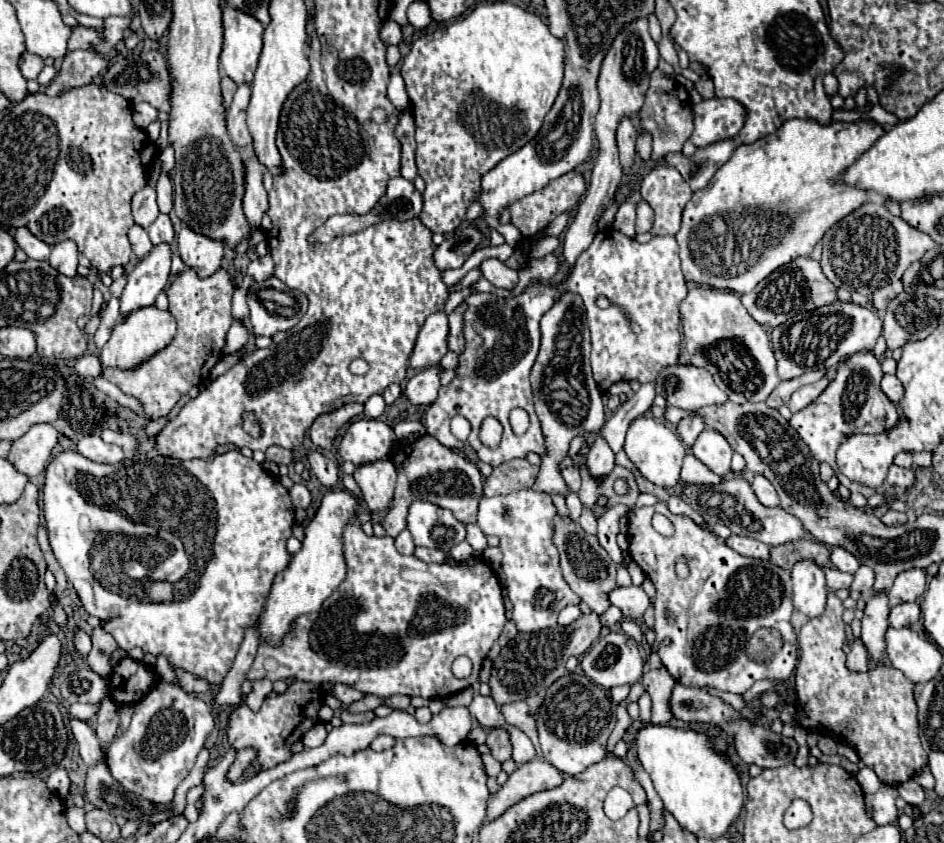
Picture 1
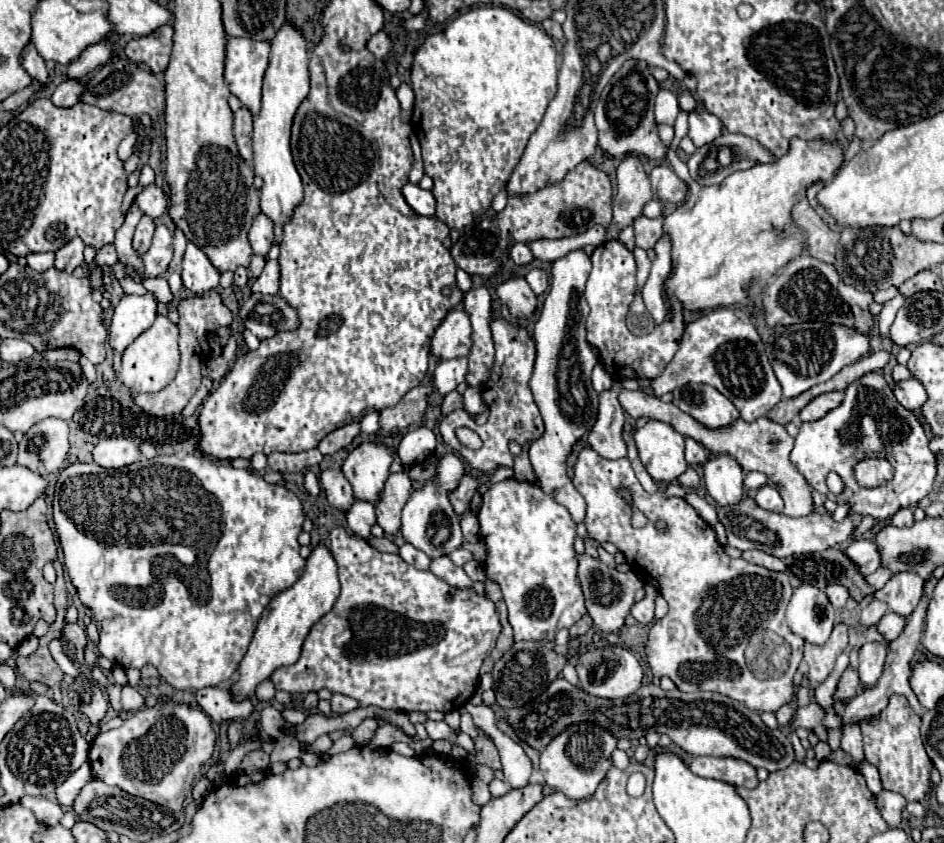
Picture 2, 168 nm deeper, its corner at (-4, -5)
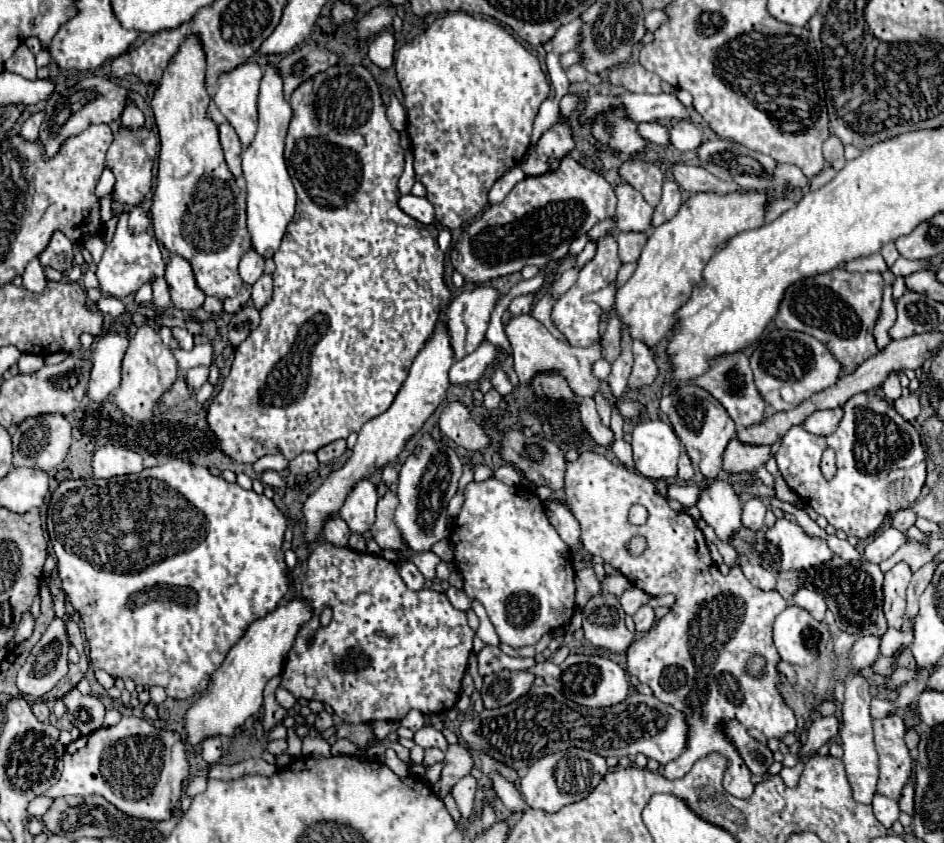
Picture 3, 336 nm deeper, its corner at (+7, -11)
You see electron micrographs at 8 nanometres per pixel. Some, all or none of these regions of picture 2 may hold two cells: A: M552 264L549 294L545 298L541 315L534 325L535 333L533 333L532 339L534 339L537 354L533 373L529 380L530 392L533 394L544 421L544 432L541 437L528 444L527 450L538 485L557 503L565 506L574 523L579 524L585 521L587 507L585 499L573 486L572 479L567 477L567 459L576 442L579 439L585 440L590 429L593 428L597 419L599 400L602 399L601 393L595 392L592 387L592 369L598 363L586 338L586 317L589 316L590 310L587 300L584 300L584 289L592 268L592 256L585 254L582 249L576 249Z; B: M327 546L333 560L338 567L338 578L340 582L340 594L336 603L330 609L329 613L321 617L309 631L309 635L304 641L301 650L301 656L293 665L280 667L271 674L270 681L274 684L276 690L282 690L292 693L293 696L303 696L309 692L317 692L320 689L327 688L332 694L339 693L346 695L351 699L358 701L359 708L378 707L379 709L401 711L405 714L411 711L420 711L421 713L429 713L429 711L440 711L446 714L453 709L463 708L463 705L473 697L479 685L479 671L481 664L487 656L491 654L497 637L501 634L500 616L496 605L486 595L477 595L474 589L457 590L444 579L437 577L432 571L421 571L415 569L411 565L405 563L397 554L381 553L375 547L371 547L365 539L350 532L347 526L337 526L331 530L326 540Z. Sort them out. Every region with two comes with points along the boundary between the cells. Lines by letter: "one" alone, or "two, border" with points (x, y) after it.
A: one
B: one

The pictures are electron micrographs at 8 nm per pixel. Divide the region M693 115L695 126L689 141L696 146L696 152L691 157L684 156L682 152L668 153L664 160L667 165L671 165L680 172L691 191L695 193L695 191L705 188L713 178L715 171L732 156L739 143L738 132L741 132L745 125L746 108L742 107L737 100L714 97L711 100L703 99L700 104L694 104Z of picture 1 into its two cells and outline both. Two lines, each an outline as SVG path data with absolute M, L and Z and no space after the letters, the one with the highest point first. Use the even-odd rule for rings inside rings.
M714 97L694 104L693 115L695 126L689 141L696 148L705 148L715 142L737 139L745 125L746 108L737 100Z
M737 139L723 140L709 144L705 148L696 148L696 152L691 157L684 156L682 152L668 153L664 160L667 165L680 172L691 191L695 193L709 184L715 171L732 156L738 143Z

